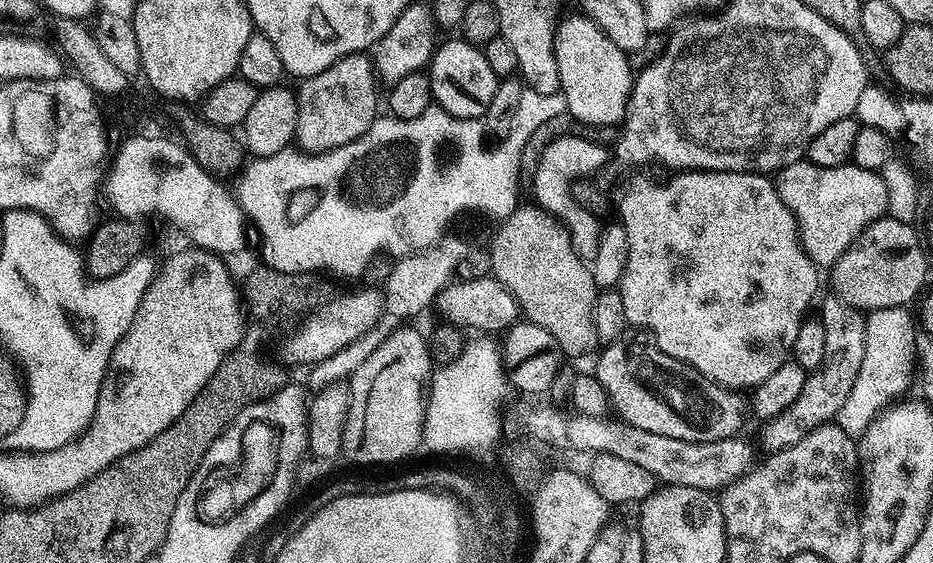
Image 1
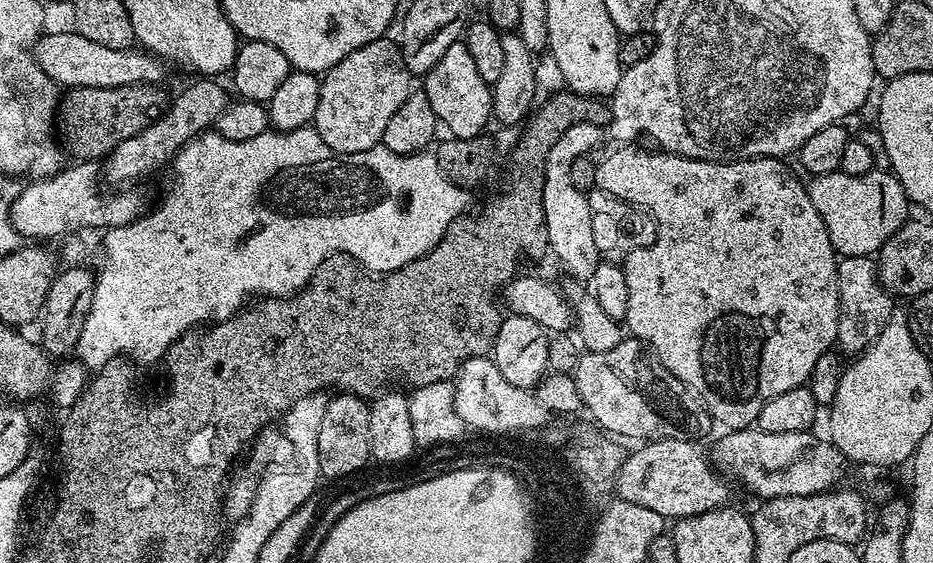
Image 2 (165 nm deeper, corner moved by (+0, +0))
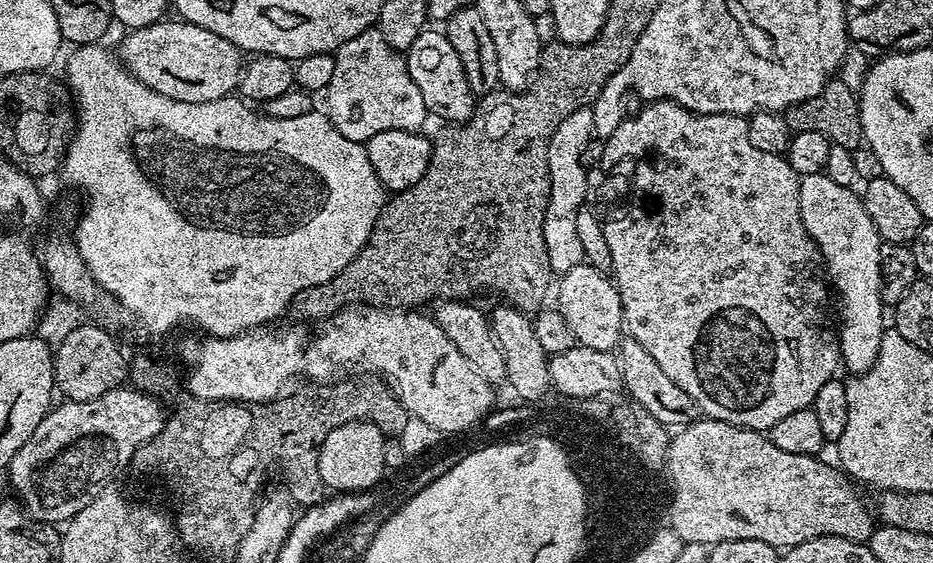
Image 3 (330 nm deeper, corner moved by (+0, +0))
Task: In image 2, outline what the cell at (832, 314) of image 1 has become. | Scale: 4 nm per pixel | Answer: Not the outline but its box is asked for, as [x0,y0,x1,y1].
[836,256,894,354]

